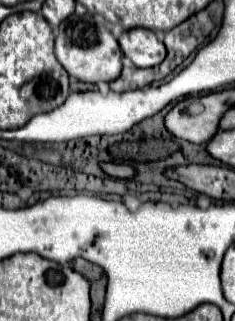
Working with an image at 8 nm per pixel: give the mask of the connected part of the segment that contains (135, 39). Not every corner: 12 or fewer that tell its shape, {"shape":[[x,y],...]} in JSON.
{"shape":[[148,28],[120,36],[124,56],[138,68],[158,66],[166,46]]}

